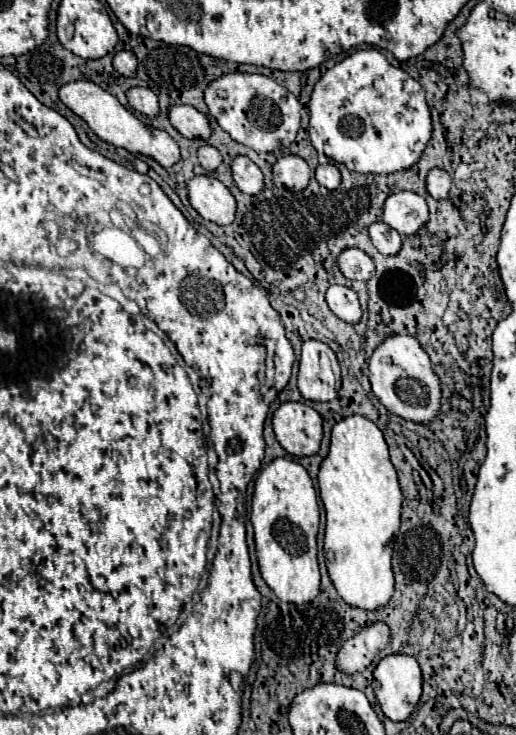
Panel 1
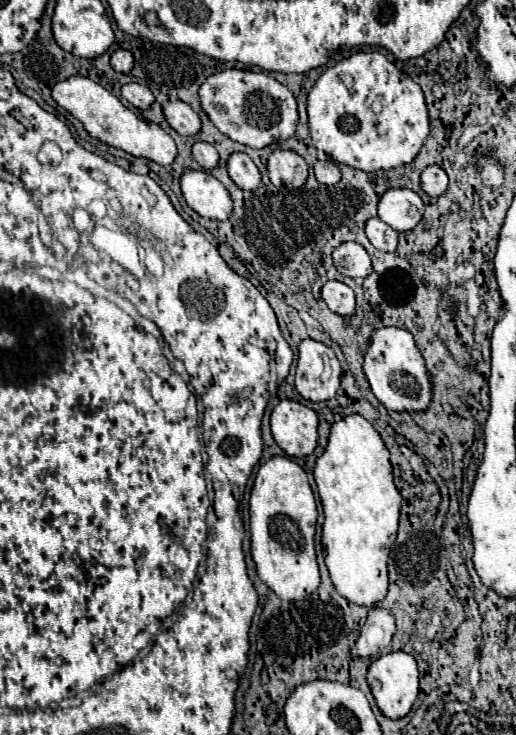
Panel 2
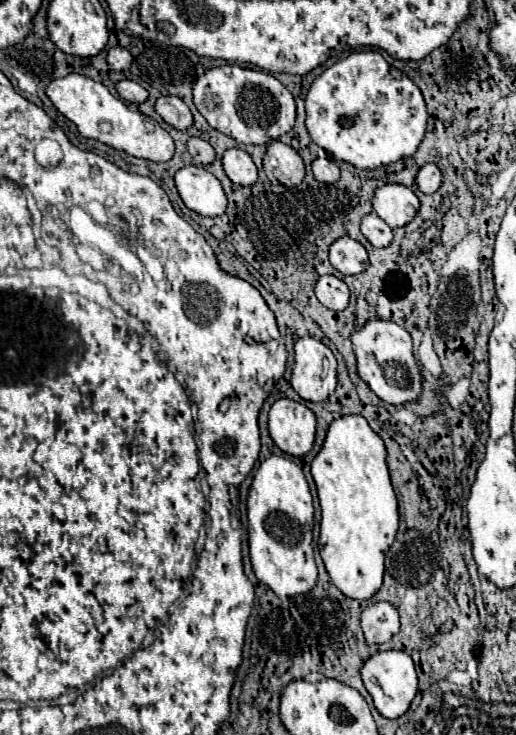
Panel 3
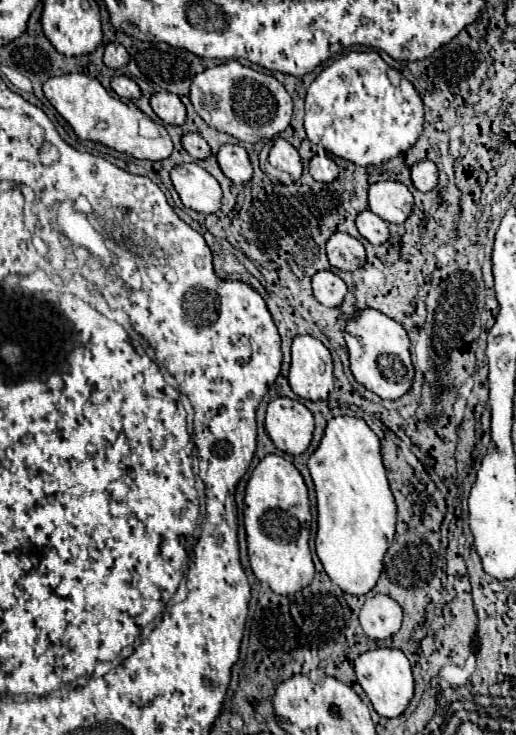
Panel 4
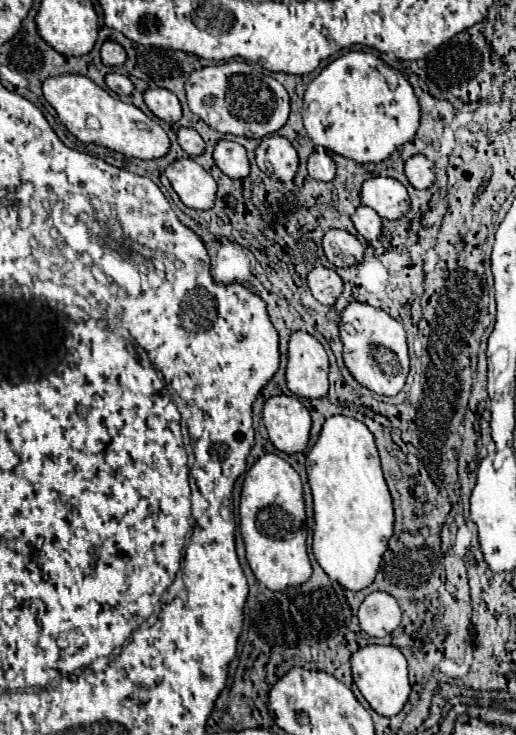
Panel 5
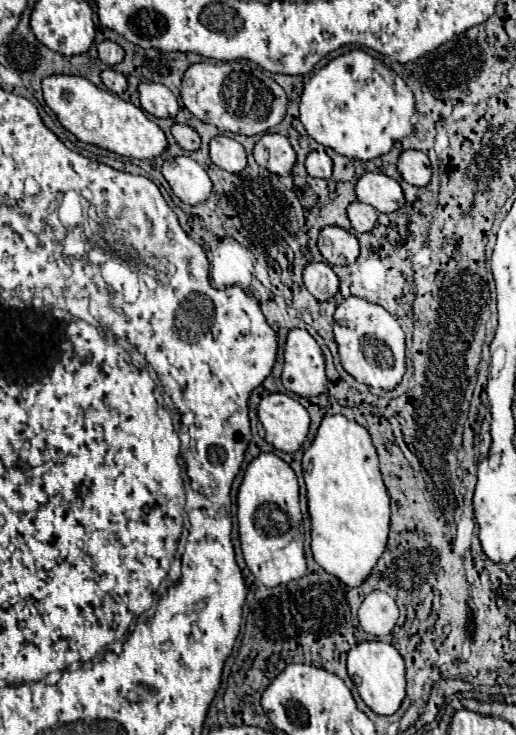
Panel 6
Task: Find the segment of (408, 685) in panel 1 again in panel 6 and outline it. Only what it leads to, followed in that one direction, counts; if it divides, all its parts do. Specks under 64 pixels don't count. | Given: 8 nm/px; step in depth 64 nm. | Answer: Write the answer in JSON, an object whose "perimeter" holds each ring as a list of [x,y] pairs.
{"perimeter":[[[370,640],[354,646],[348,652],[348,674],[356,690],[360,692],[364,704],[376,714],[390,716],[400,708],[406,696],[406,668],[404,668],[404,658],[392,644]]]}

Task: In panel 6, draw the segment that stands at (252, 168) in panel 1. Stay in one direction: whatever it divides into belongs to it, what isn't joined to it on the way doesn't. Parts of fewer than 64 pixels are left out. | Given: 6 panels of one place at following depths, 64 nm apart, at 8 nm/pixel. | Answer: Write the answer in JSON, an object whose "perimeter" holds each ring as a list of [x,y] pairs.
{"perimeter":[[[216,136],[210,142],[210,158],[216,166],[230,174],[240,174],[246,168],[246,150],[240,142],[228,136]]]}

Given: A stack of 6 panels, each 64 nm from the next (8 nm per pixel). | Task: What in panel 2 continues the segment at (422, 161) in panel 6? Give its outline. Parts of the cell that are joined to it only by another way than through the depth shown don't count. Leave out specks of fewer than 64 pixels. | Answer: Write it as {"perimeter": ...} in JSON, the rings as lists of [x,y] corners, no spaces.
{"perimeter":[[[428,166],[422,172],[422,190],[428,196],[438,198],[446,192],[446,188],[448,188],[448,176],[440,166]]]}

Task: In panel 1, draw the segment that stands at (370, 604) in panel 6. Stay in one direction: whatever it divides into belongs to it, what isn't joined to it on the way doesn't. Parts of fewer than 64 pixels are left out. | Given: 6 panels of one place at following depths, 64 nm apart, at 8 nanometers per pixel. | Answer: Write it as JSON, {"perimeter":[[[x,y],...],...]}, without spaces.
{"perimeter":[[[378,622],[362,628],[358,634],[354,634],[348,642],[342,644],[342,648],[336,654],[336,670],[344,674],[356,674],[362,672],[372,664],[372,660],[378,656],[378,652],[388,644],[388,626]]]}

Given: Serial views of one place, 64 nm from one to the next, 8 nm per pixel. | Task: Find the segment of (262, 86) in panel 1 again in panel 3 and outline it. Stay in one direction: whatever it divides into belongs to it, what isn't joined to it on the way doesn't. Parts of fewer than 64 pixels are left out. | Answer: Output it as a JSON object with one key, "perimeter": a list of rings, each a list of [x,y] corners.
{"perimeter":[[[222,66],[208,70],[194,84],[194,104],[212,128],[234,138],[238,144],[270,144],[288,134],[296,120],[294,96],[272,74],[264,70]]]}

